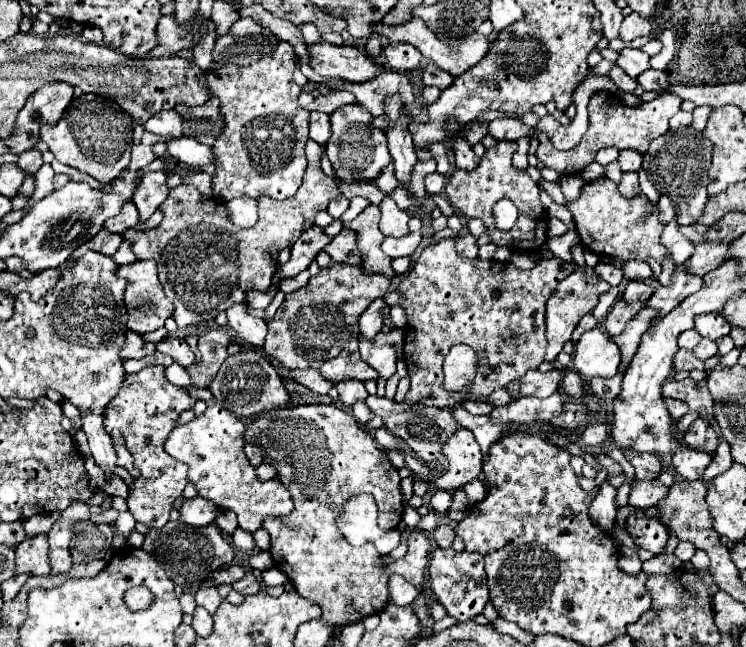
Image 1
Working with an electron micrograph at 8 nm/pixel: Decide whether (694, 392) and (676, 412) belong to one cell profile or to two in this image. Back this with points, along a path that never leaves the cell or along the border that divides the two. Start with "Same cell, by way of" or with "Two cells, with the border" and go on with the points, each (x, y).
Two cells, with the border (664, 397), (669, 397), (672, 399), (676, 398), (677, 400), (683, 401), (686, 405), (688, 405), (688, 409), (690, 410)

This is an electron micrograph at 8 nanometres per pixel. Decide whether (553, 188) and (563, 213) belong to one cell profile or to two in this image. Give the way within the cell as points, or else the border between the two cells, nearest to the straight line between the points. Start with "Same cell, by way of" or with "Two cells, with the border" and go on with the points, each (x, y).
Two cells, with the border (539, 188), (545, 190), (557, 204), (567, 206)

